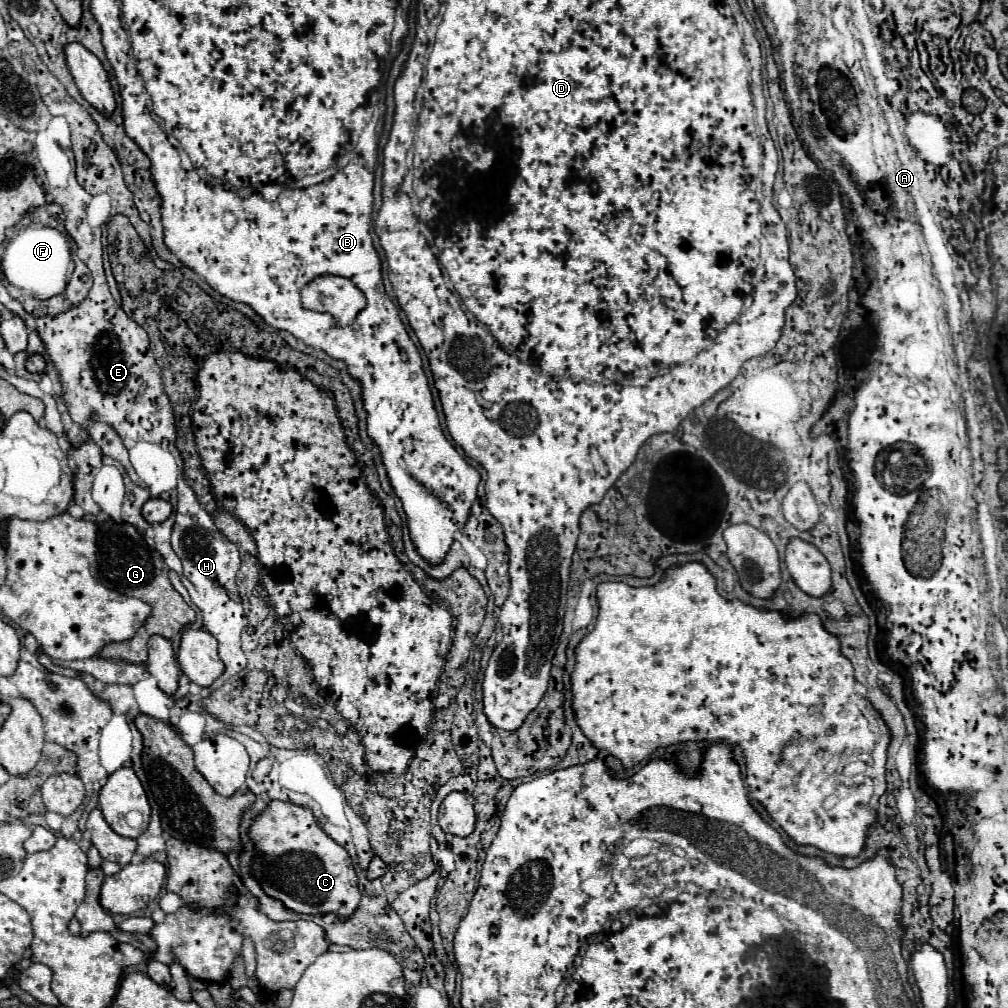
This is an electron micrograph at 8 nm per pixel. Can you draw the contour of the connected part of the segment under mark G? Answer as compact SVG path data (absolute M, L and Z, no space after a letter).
M113 524L113 528L101 526L97 538L97 560L99 560L101 582L107 588L117 590L125 596L139 598L153 608L151 618L139 628L135 638L127 642L107 644L99 652L99 656L107 656L107 660L127 660L131 664L147 664L147 640L153 634L159 634L163 638L173 638L187 624L195 622L193 608L185 604L181 594L171 586L167 574L163 574L163 558L147 546L143 536L131 524Z

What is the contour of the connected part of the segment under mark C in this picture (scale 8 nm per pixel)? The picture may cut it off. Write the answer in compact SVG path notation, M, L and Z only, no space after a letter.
M271 800L253 820L249 838L257 852L251 860L249 874L259 880L267 896L283 902L287 910L311 916L333 914L337 920L347 920L359 908L361 892L351 856L317 826L309 808Z

